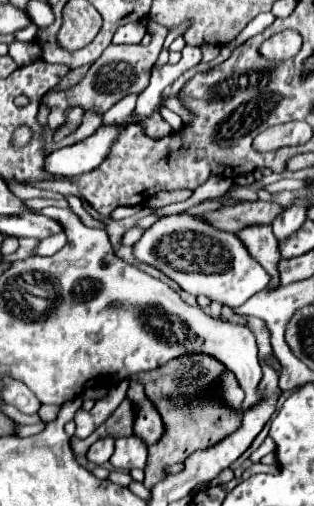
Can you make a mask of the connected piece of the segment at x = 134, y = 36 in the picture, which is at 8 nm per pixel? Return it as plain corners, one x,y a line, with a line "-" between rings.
144,21
126,23
126,25
122,25
122,27
114,33
112,43
140,43
142,37
144,37
144,33
146,33

